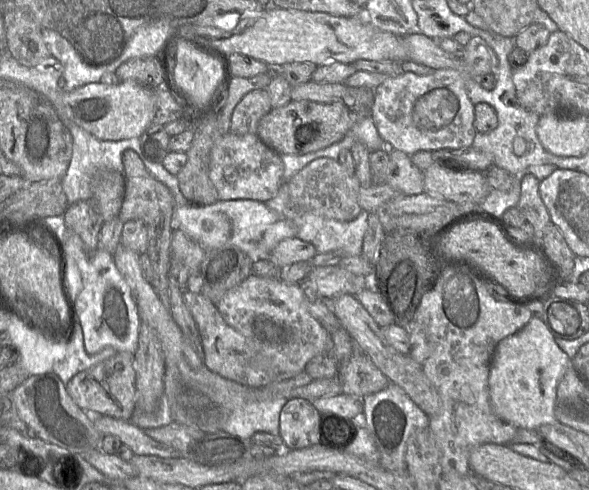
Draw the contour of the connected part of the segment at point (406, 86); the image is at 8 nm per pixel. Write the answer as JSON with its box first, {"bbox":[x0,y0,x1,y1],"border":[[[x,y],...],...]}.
{"bbox":[371,37,498,155],"border":[[[472,37],[468,45],[465,47],[464,53],[461,57],[464,68],[461,71],[454,69],[436,69],[428,75],[417,75],[412,72],[404,72],[396,77],[387,78],[381,85],[375,89],[374,103],[371,109],[371,117],[374,122],[380,137],[388,146],[388,150],[399,150],[408,155],[420,152],[429,151],[434,152],[443,149],[464,149],[471,147],[475,138],[476,130],[474,128],[474,104],[469,99],[465,84],[469,79],[478,79],[486,75],[494,75],[496,66],[498,65],[498,59],[493,49],[486,43],[486,41],[480,37]]]}

